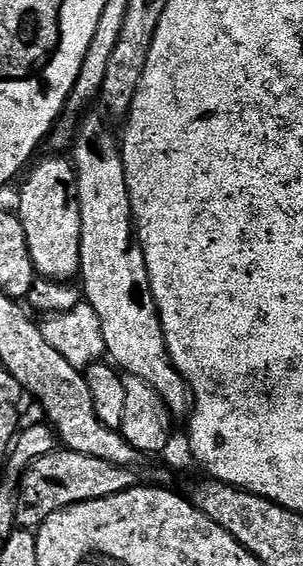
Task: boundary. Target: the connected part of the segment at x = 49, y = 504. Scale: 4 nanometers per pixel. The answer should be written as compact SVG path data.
M57 448L53 453L33 460L24 470L20 484L16 525L21 528L40 528L55 512L80 502L115 496L138 485L138 471L128 466L107 464L96 456L83 456L68 448Z

